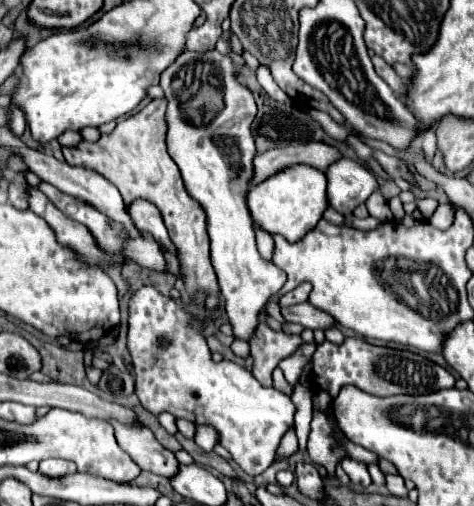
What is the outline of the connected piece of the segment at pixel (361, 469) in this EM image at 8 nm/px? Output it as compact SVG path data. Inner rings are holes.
M345 458L340 465L348 473L352 484L360 484L360 486L370 486L372 484L372 478L368 474L368 465L366 463Z

